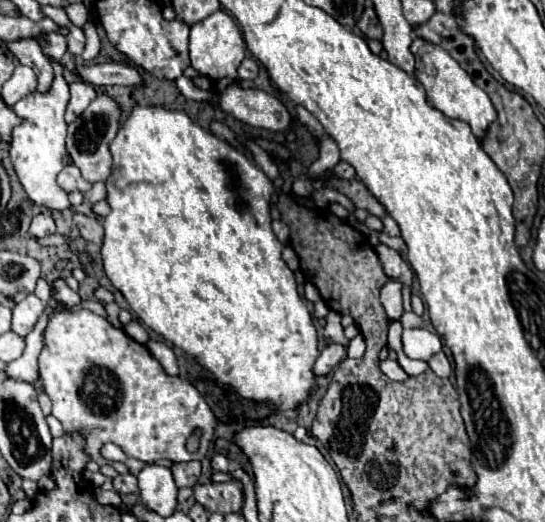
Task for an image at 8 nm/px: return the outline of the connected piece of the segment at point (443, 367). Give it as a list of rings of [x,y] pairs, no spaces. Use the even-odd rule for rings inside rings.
[[[438,353],[436,357],[432,357],[432,361],[428,361],[430,369],[438,375],[438,377],[448,377],[452,373],[452,367],[450,367],[450,361],[444,353]]]

